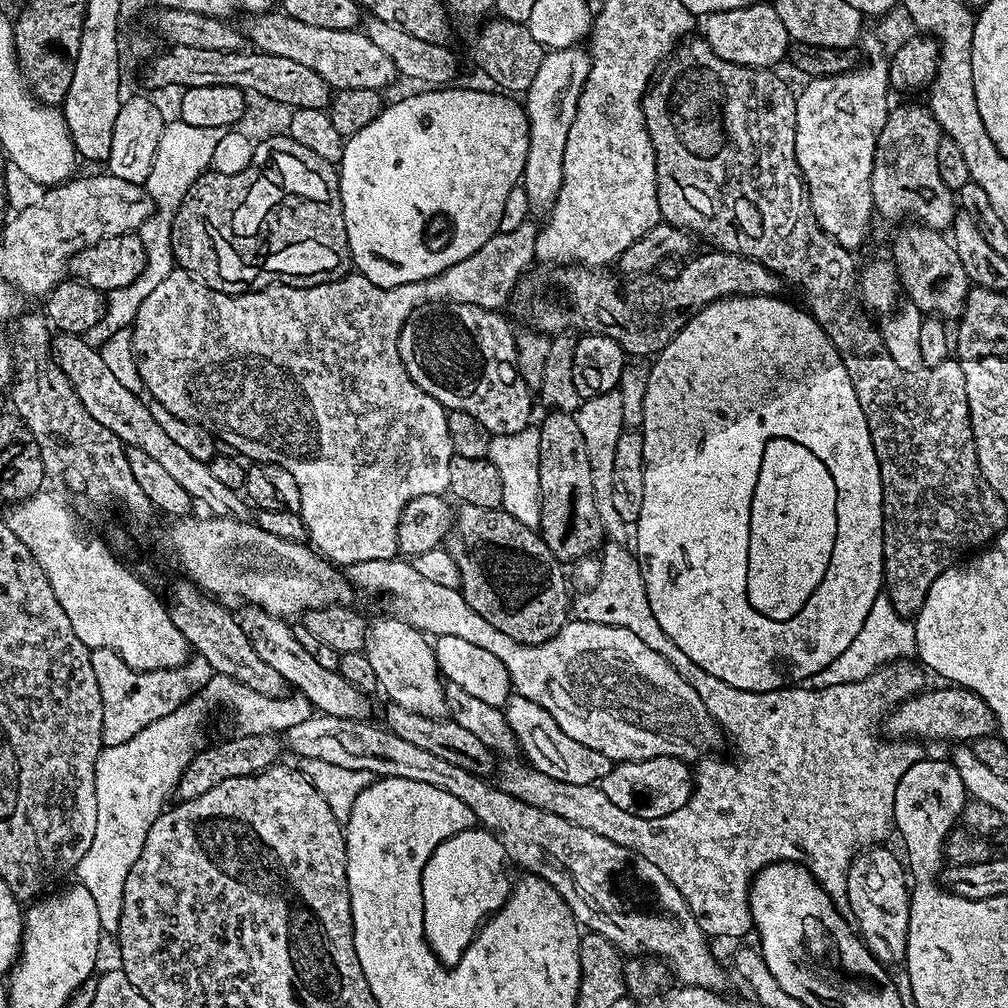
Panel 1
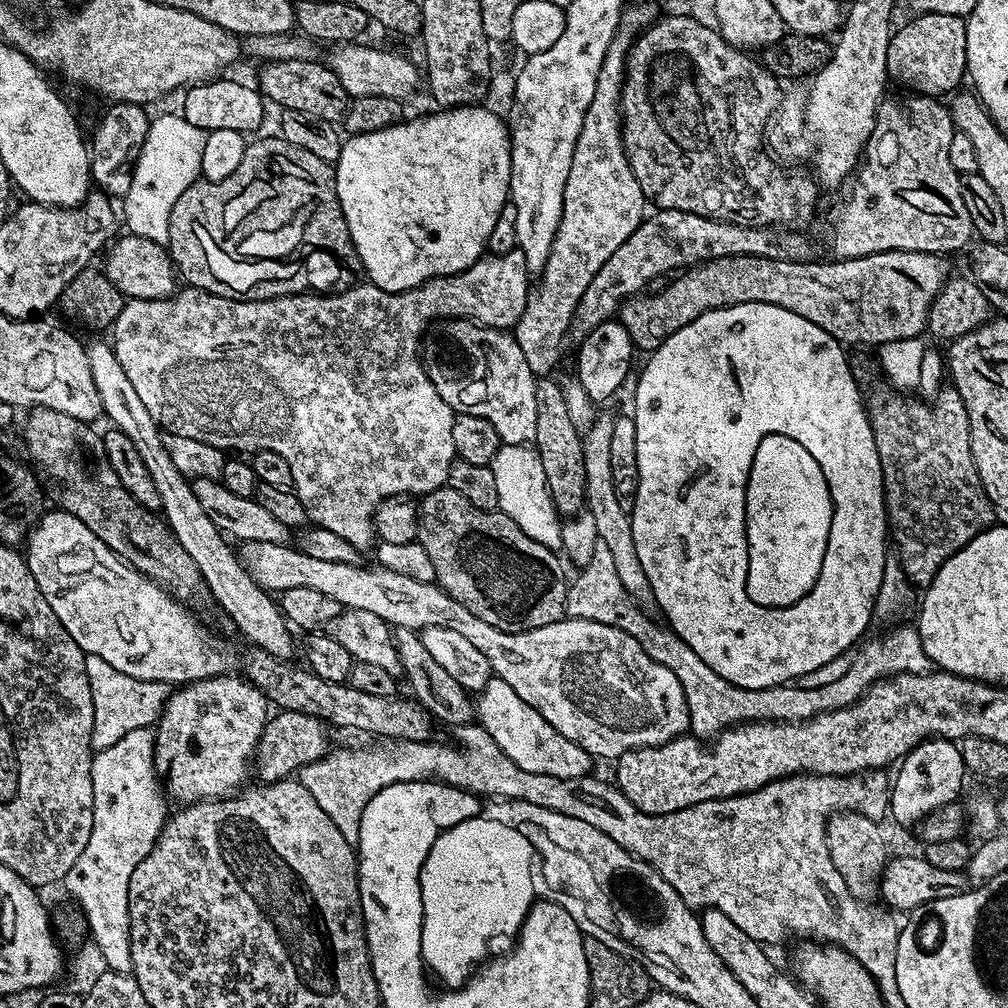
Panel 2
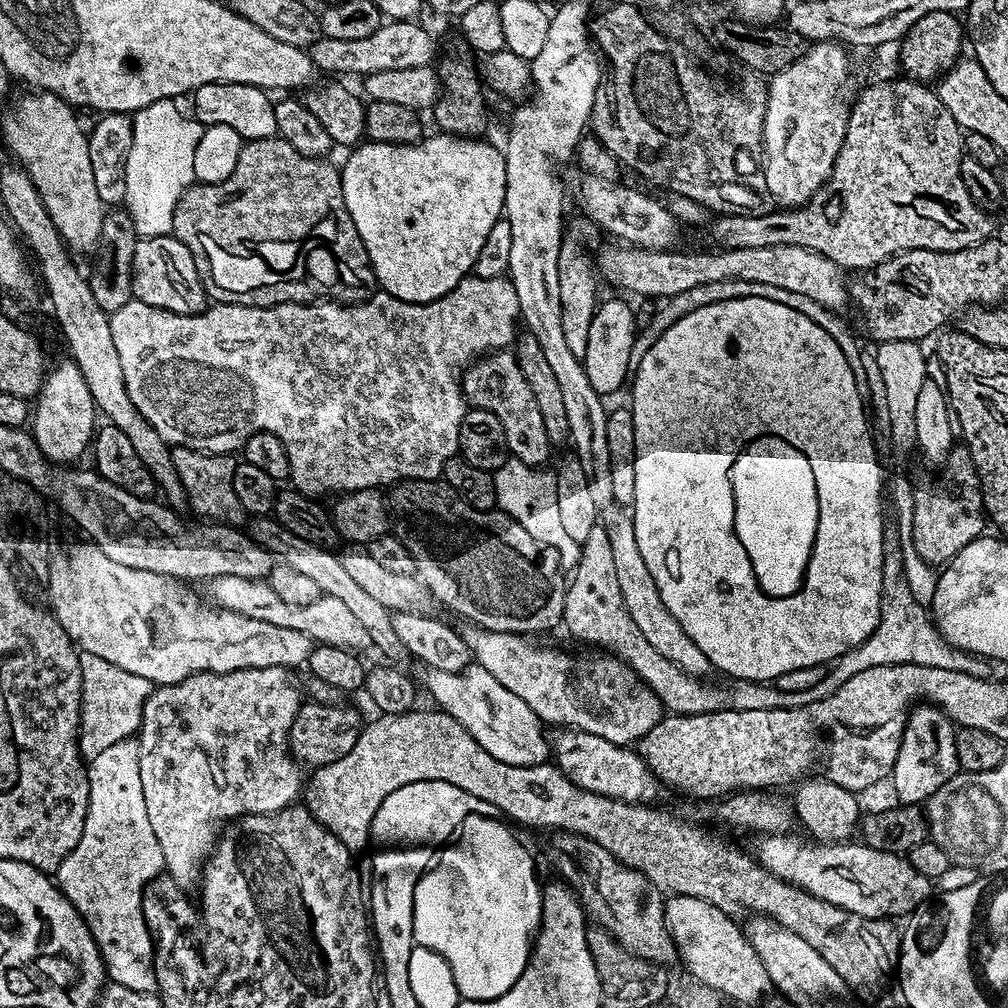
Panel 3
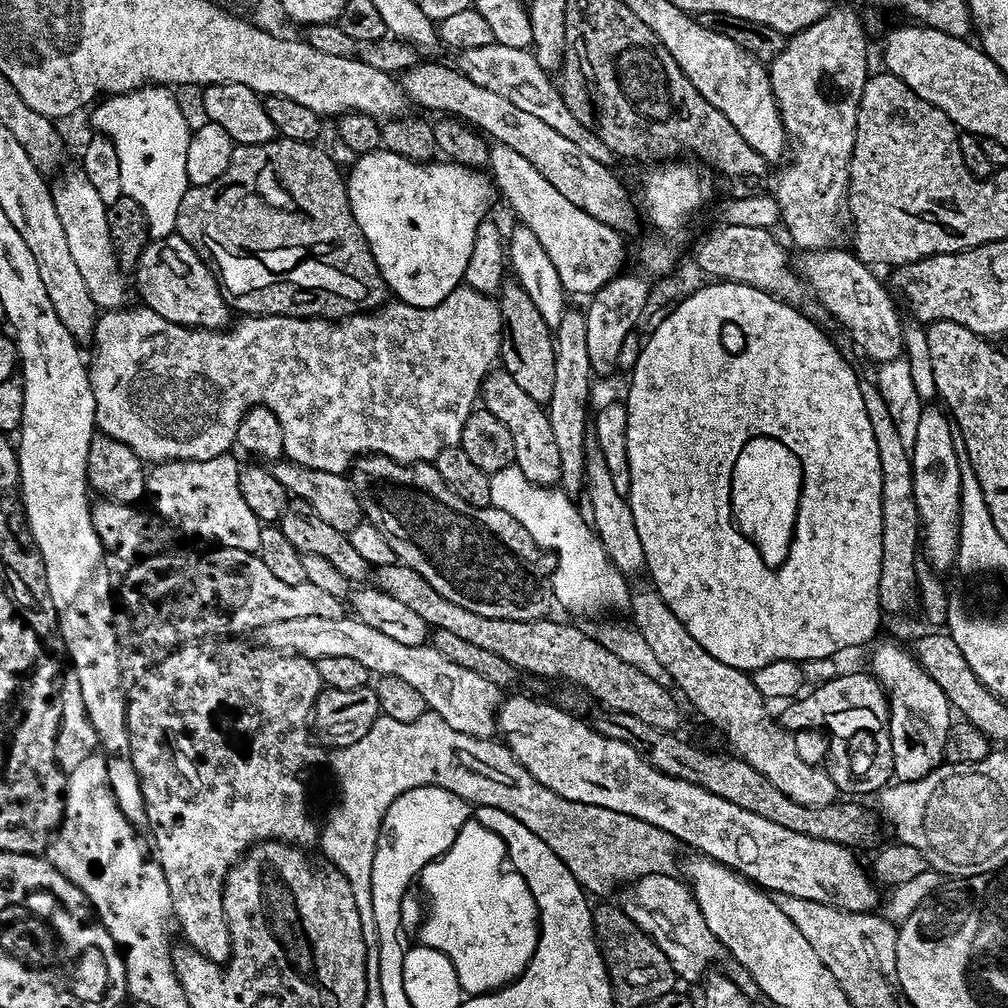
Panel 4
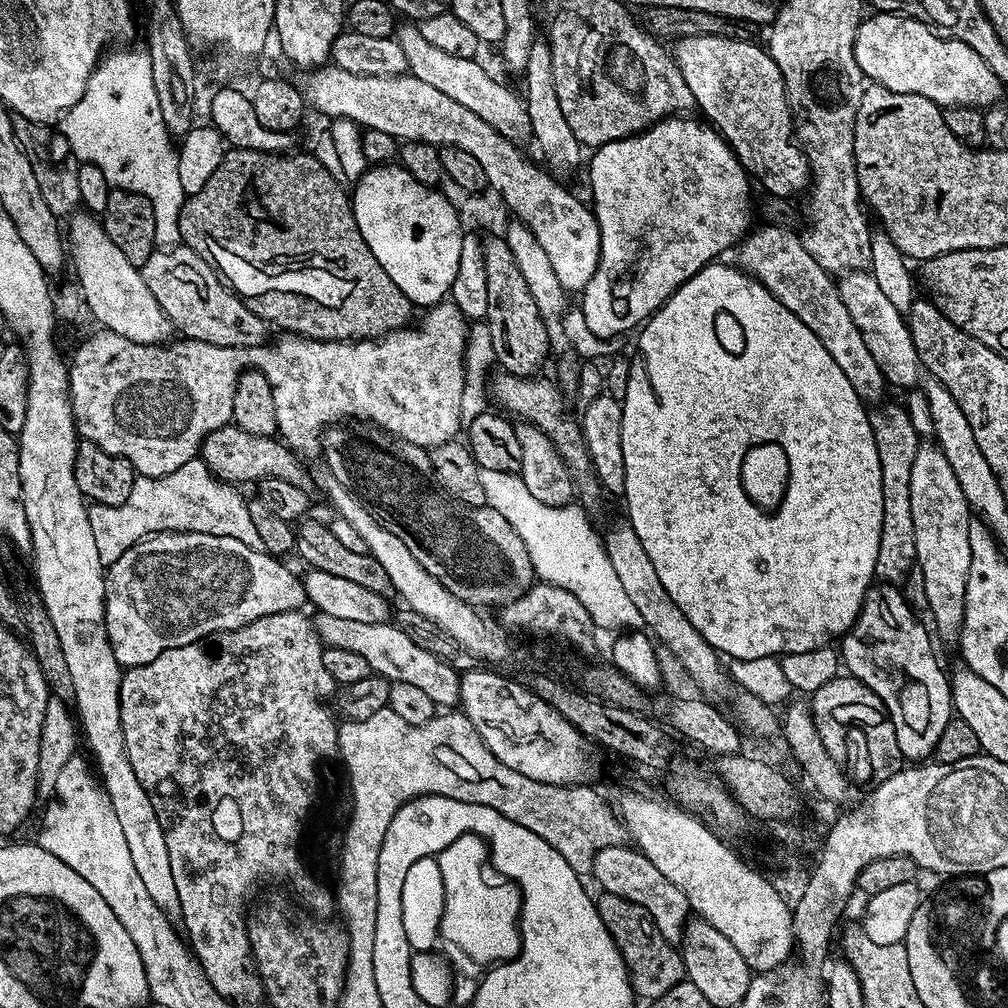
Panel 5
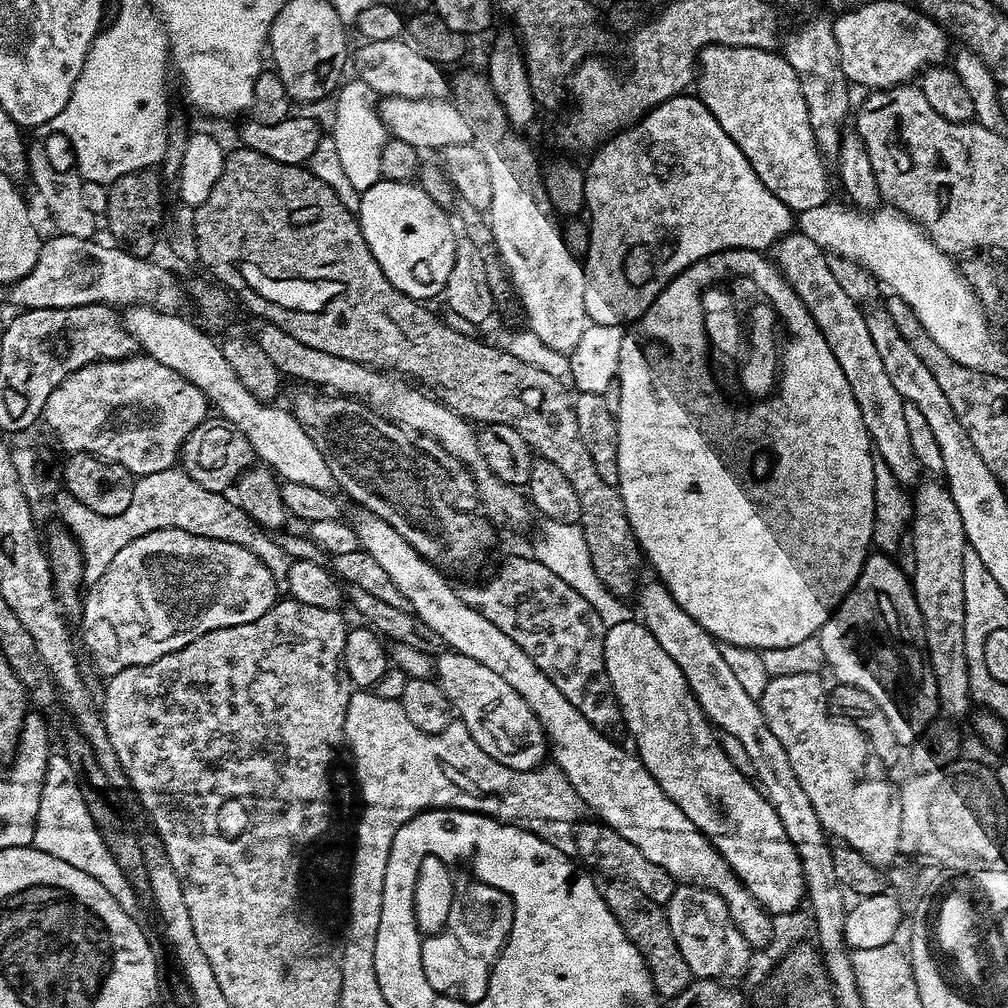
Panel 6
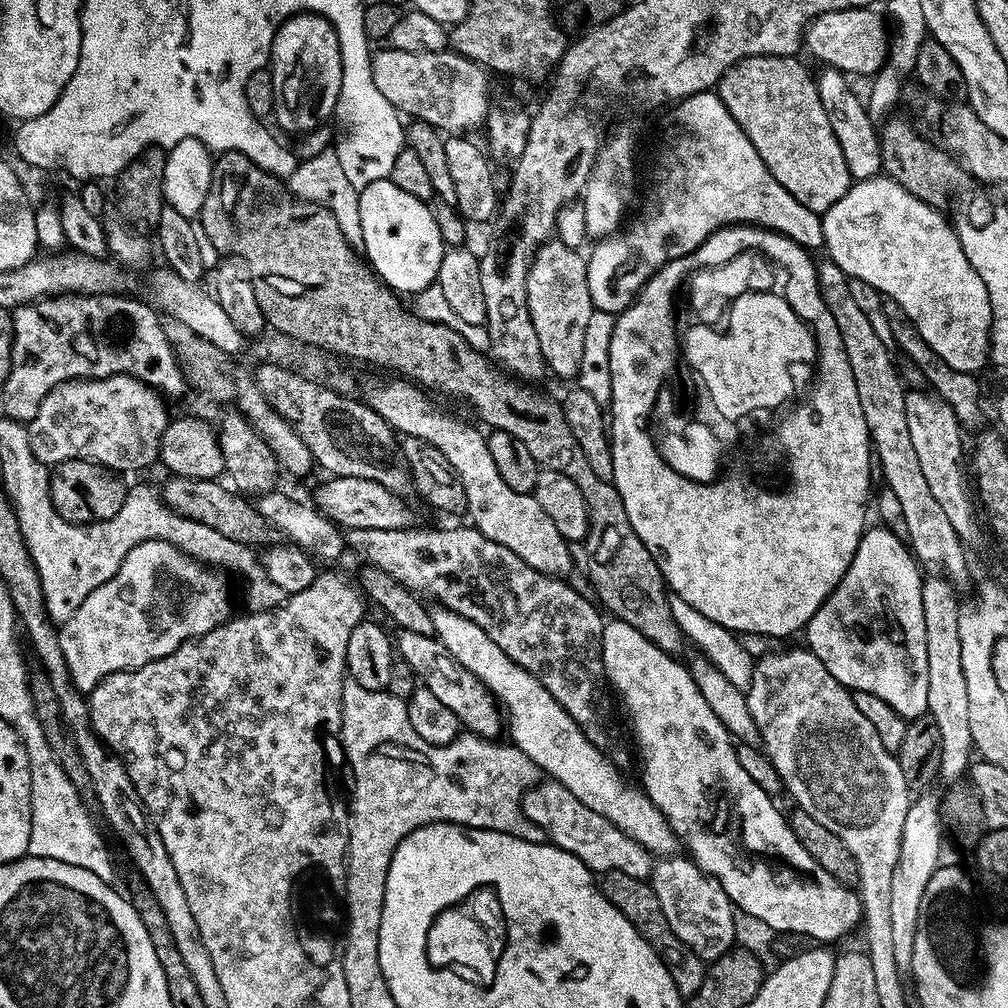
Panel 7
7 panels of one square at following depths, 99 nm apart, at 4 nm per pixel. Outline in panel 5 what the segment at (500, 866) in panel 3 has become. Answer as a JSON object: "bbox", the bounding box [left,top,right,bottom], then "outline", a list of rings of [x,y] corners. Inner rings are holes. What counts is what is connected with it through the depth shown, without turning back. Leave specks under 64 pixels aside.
{"bbox":[437,835,521,964],"outline":[[[463,835],[455,839],[446,850],[437,853],[445,904],[441,918],[441,939],[456,946],[480,964],[497,964],[516,957],[521,948],[520,888],[512,881],[490,884],[484,878],[489,851],[484,840],[476,835]]]}

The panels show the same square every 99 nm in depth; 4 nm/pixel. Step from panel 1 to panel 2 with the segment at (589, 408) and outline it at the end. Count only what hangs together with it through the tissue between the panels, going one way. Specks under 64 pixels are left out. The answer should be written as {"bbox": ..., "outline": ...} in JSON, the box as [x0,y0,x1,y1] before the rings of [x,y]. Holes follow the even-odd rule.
{"bbox":[583,411,653,606],"outline":[[[601,411],[593,420],[590,430],[583,433],[584,465],[586,466],[586,494],[584,504],[586,511],[594,518],[594,526],[598,526],[600,540],[606,542],[610,555],[614,557],[614,566],[622,586],[626,586],[628,595],[641,606],[653,603],[652,587],[646,578],[646,570],[642,570],[642,562],[638,558],[638,550],[634,546],[634,530],[632,517],[618,503],[618,494],[614,494],[614,469],[610,466],[610,437],[614,435],[613,413]]]}

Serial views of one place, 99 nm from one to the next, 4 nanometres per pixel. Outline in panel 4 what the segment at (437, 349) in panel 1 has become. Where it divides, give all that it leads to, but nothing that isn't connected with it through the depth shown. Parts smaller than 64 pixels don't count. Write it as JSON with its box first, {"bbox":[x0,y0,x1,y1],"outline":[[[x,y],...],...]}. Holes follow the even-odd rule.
{"bbox":[480,370,562,488],"outline":[[[493,370],[484,378],[484,383],[480,385],[480,396],[482,397],[482,407],[494,418],[498,418],[510,430],[510,438],[514,438],[514,461],[515,467],[543,488],[550,488],[560,483],[562,474],[562,461],[558,455],[558,445],[554,443],[554,430],[550,430],[548,413],[510,374],[503,370]]]}

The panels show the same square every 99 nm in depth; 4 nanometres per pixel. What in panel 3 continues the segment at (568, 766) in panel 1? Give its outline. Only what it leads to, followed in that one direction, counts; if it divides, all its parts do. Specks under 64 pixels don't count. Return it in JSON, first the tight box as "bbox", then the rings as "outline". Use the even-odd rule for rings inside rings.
{"bbox":[424,666,550,768],"outline":[[[469,666],[462,672],[451,672],[450,670],[438,670],[428,668],[425,671],[424,684],[428,692],[437,700],[439,711],[452,716],[461,726],[467,730],[498,762],[506,762],[510,766],[522,766],[533,768],[536,764],[543,764],[550,756],[550,740],[544,731],[545,725],[518,698],[511,690],[506,690],[490,670],[479,666]]]}

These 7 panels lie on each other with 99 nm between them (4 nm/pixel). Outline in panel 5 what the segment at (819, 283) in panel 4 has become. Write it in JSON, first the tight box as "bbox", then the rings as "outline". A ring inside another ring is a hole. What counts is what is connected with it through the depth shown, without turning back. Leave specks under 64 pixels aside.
{"bbox":[838,271,922,390],"outline":[[[871,271],[843,273],[838,287],[850,318],[854,318],[854,326],[858,326],[858,334],[862,334],[862,342],[866,342],[870,354],[874,354],[874,362],[878,362],[878,370],[882,370],[885,381],[889,385],[897,384],[903,390],[915,389],[922,377],[922,365],[910,338],[905,313],[894,310],[878,282],[874,282]]]}

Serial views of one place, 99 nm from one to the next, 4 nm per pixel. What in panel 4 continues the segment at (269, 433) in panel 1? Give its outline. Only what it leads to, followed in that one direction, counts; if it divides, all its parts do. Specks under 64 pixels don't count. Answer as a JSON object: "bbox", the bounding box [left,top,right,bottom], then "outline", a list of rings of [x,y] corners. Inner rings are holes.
{"bbox":[88,286,504,474],"outline":[[[467,286],[455,288],[450,295],[442,298],[442,302],[438,302],[438,306],[433,308],[385,302],[373,311],[358,312],[354,316],[345,316],[343,320],[325,320],[311,316],[254,316],[251,314],[241,315],[239,319],[236,325],[233,323],[223,330],[217,330],[187,328],[170,322],[162,318],[162,314],[154,314],[154,310],[143,306],[137,306],[137,308],[125,306],[101,311],[96,317],[94,333],[96,349],[93,350],[92,360],[90,356],[88,364],[88,378],[96,403],[97,429],[103,435],[118,438],[118,442],[130,446],[130,450],[134,450],[134,454],[138,454],[145,462],[209,460],[215,456],[225,455],[235,445],[238,422],[242,422],[244,415],[256,405],[264,404],[270,410],[274,410],[278,422],[282,422],[284,456],[307,468],[344,474],[351,469],[357,458],[369,454],[388,456],[391,460],[401,460],[403,464],[432,462],[443,448],[459,445],[462,426],[469,414],[477,407],[480,385],[484,383],[485,376],[493,371],[497,363],[500,354],[500,336],[504,332],[499,303]]]}

